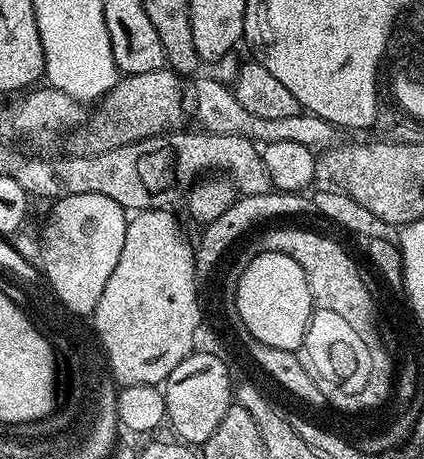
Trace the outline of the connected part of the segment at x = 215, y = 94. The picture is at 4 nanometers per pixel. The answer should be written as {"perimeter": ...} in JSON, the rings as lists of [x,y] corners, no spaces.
{"perimeter":[[[203,79],[195,87],[195,115],[199,118],[198,126],[212,135],[243,135],[259,145],[273,141],[297,141],[314,152],[327,151],[336,146],[337,128],[334,123],[310,113],[300,113],[293,117],[257,117],[249,113],[241,101],[237,101],[234,90],[215,79]]]}

